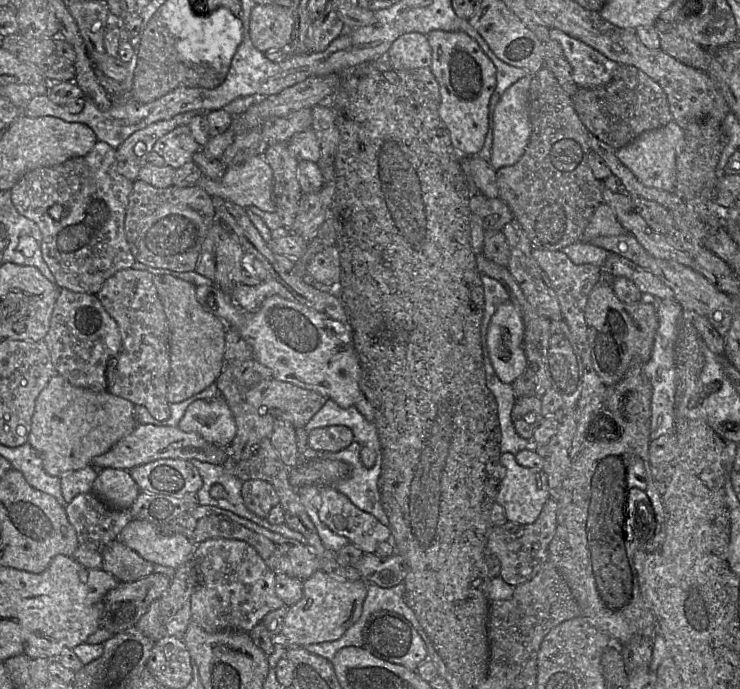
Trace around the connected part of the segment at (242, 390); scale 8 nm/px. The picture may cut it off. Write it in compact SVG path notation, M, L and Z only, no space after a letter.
M228 371L221 372L216 381L218 394L223 397L232 411L236 434L227 446L228 459L238 463L258 453L264 440L271 440L275 421L290 423L295 429L304 429L308 422L325 405L327 398L275 379L265 379L250 387L243 387L231 379Z

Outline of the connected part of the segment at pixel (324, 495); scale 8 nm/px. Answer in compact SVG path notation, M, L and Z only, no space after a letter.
M322 487L318 513L321 522L334 534L347 538L364 554L375 553L382 542L391 540L389 527L357 508L334 487Z

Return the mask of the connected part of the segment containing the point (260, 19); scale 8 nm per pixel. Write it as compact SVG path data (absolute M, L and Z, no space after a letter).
M256 4L249 21L251 40L263 53L287 48L293 40L295 22L291 8Z

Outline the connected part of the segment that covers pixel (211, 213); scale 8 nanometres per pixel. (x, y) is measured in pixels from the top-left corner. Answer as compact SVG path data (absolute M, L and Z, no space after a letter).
M135 180L126 209L124 228L131 252L138 263L178 273L193 272L208 231L216 223L215 216L214 199L200 186L158 188L142 180Z

